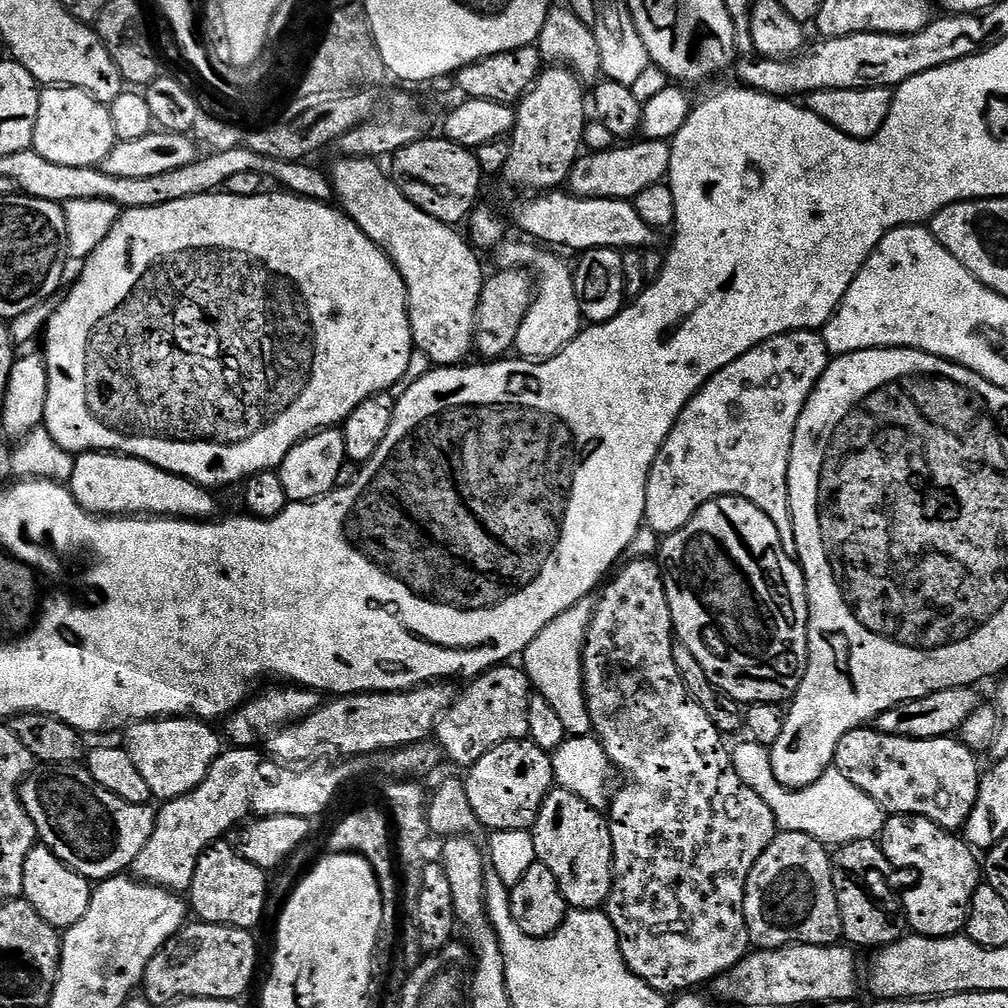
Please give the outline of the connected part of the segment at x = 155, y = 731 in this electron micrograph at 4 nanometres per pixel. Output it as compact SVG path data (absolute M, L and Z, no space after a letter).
M170 716L158 720L141 720L127 729L126 747L142 779L150 785L157 801L173 800L194 790L206 778L210 766L222 751L211 723L195 718Z

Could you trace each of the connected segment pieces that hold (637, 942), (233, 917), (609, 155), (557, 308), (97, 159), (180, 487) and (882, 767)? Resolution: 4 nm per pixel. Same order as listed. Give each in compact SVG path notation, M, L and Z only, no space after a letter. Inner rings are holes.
M652 558L632 559L636 560L630 561L624 569L621 567L611 577L611 580L613 579L612 585L610 585L610 580L607 587L599 593L599 596L601 595L600 605L595 605L592 624L588 627L588 636L584 640L584 690L588 697L588 713L592 719L592 727L613 765L619 771L621 768L628 775L629 780L629 784L617 796L615 793L610 800L608 829L612 839L612 893L608 899L606 911L620 939L622 958L627 962L632 973L645 980L654 990L665 994L680 994L685 990L699 989L696 987L706 983L707 980L708 983L715 981L717 976L725 975L748 955L750 941L748 939L748 923L744 917L744 891L748 881L748 872L754 866L754 862L758 862L758 858L764 853L766 846L770 846L778 829L770 806L766 806L766 802L762 802L762 798L758 798L758 794L754 790L750 790L750 786L738 774L732 761L731 751L727 747L724 749L725 737L720 729L712 721L708 711L692 697L692 693L684 686L680 667L677 666L673 656L672 611L668 601L668 582L663 567L657 561L655 564L654 561L648 560ZM644 680L653 680L652 692L646 693L645 696Z
M227 842L212 844L200 856L198 870L194 870L194 882L190 889L190 908L197 921L206 924L225 924L231 928L255 929L255 924L264 916L264 903L268 900L268 880L265 869L246 862Z
M641 139L639 143L629 143L627 146L617 146L605 152L588 152L581 155L572 168L571 191L578 196L632 202L638 194L642 194L642 190L661 183L667 177L671 164L671 143L667 140L645 139ZM628 146L629 148L624 148Z
M505 242L500 245L498 255L500 255L501 265L504 266L529 266L528 264L533 264L533 266L536 267L537 273L535 272L535 275L538 277L538 291L535 293L530 310L522 322L522 330L518 330L515 351L519 353L523 359L539 362L548 360L551 356L559 354L560 351L582 331L580 296L576 292L576 277L570 264L568 268L567 262L559 260L556 256L543 256L543 254L539 252L541 249L537 247L535 243L524 243L528 244L511 244L511 242Z
M48 86L41 91L31 149L42 154L46 162L58 162L60 166L94 168L103 165L104 159L117 143L114 118L109 105L96 100L81 88Z
M81 452L75 462L71 494L88 512L98 516L128 518L133 514L151 514L156 518L207 521L217 515L216 500L212 497L215 495L209 489L195 484L187 476L167 472L145 460L111 452Z
M865 726L850 730L838 742L834 768L846 774L858 790L874 798L885 813L924 816L939 828L960 830L967 825L980 797L982 767L976 760L979 760L977 753L959 738L898 738Z

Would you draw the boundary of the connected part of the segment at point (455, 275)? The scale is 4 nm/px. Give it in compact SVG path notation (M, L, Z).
M340 156L336 158L336 161L332 164L332 182L336 186L336 192L340 195L340 201L338 201L339 207L343 211L348 213L348 216L352 221L361 228L368 237L375 242L375 244L384 249L391 257L393 264L399 269L401 276L404 277L404 283L408 285L408 306L409 316L412 319L412 334L415 343L418 345L419 351L423 355L427 356L429 361L436 366L460 366L469 359L468 355L473 355L474 345L476 343L476 313L480 309L480 295L484 289L484 282L486 279L486 271L480 265L480 260L477 249L473 247L467 239L464 240L459 236L457 229L451 224L446 222L438 222L438 218L430 218L430 214L426 214L426 210L418 210L418 206L414 206L414 202L410 202L410 198L406 198L406 194L402 194L402 190L397 186L395 180L387 171L384 172L375 164L375 159L361 158L358 156Z

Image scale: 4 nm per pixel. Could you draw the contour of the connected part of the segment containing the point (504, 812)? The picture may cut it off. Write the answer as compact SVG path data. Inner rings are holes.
M507 740L482 754L482 758L478 758L478 762L467 769L463 782L466 798L483 827L485 824L492 832L527 832L536 825L542 802L554 787L552 758L533 740Z

